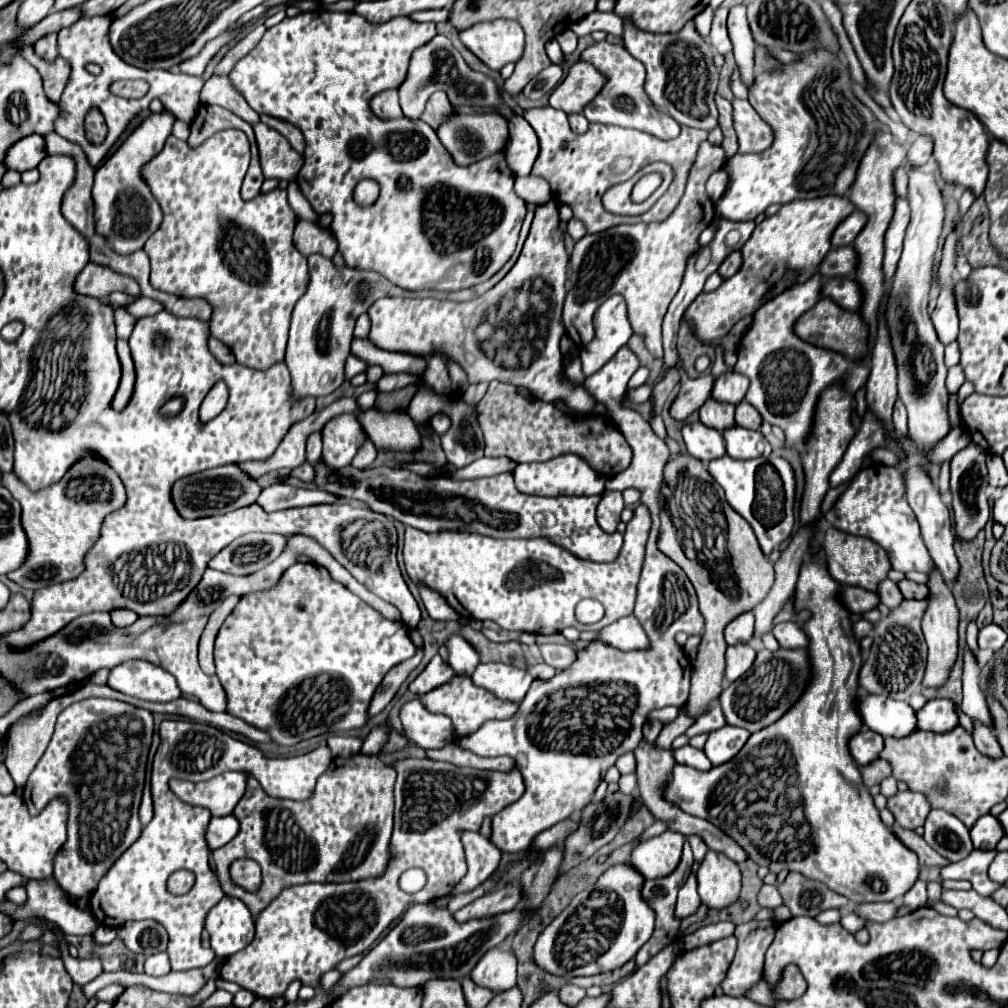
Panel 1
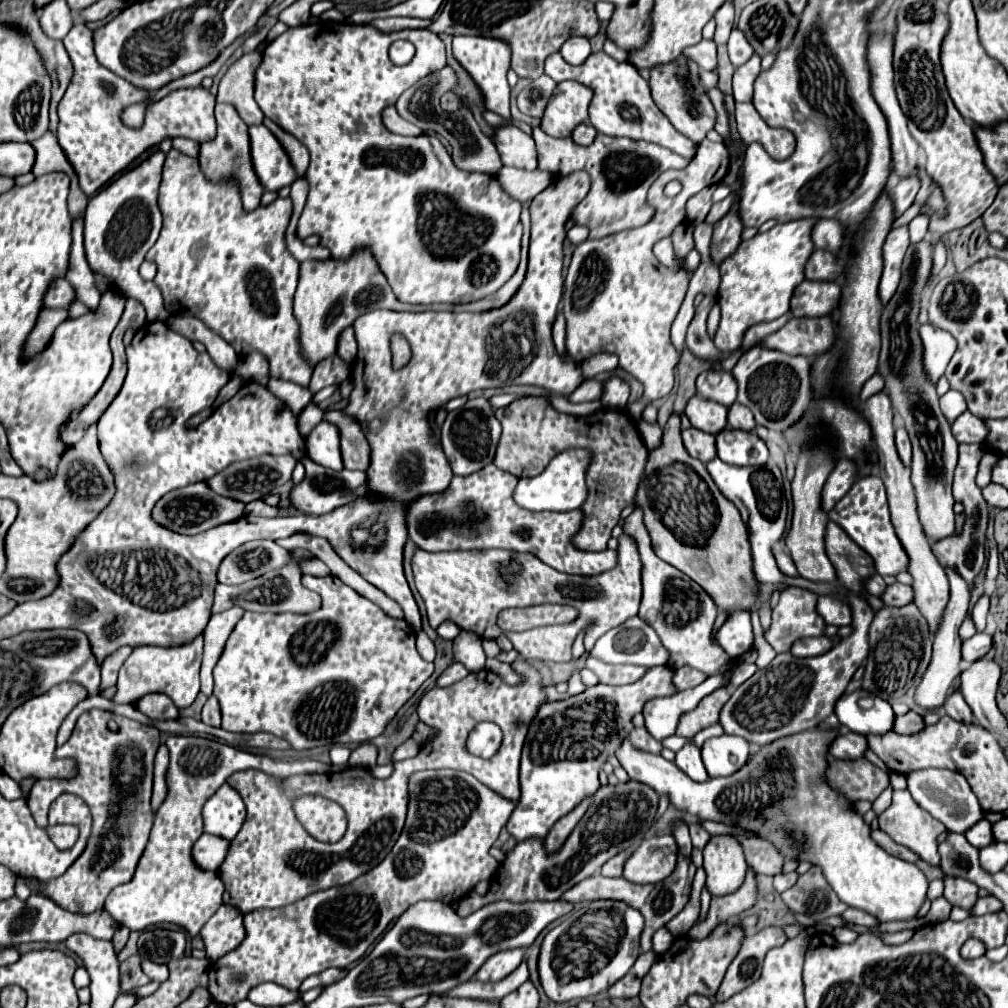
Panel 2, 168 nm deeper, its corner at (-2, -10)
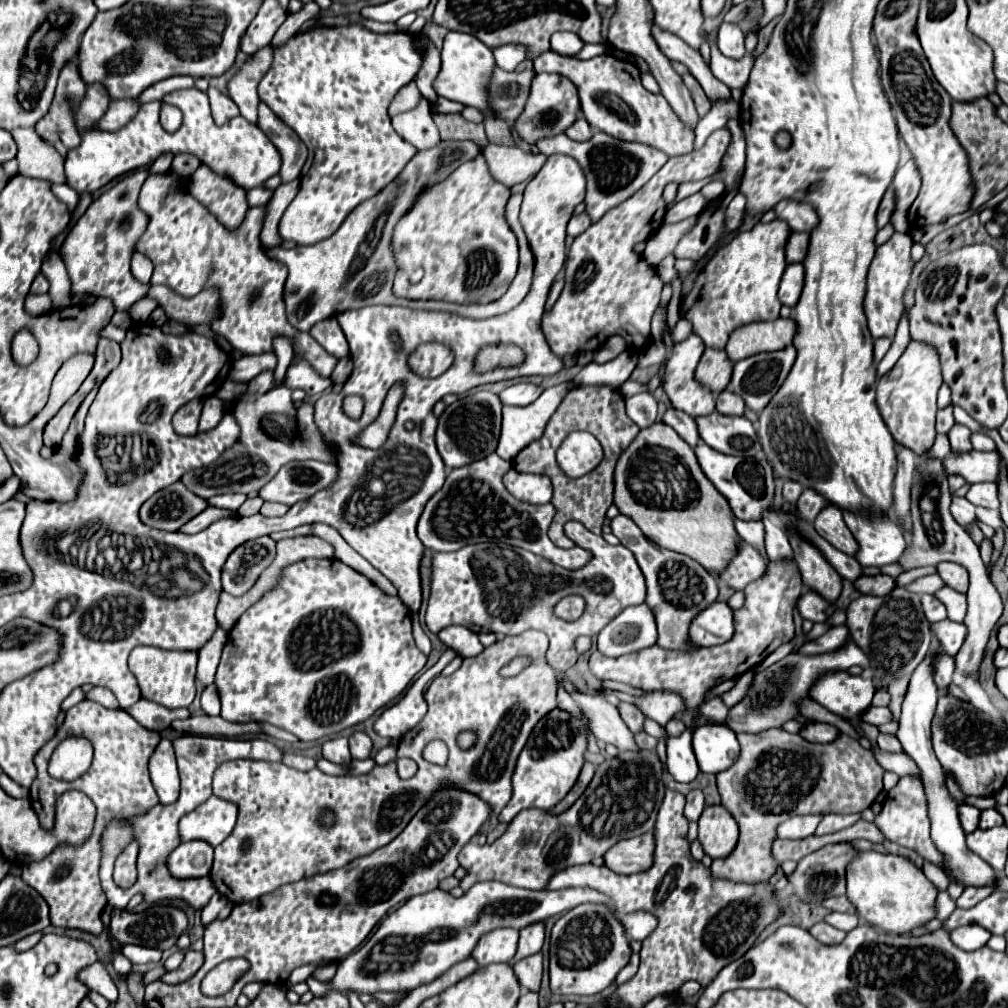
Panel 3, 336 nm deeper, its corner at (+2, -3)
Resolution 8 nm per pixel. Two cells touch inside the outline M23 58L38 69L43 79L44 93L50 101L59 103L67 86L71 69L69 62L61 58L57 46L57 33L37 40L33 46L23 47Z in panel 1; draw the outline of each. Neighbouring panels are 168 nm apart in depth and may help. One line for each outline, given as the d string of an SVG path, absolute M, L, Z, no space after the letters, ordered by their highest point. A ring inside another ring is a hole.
M57 33L49 34L37 40L33 45L34 53L45 59L45 62L54 61L59 56Z
M33 46L23 47L21 55L28 63L35 66L35 69L38 69L43 79L46 96L50 98L50 101L59 103L71 74L69 62L60 55L54 61L45 62L45 59L34 53Z

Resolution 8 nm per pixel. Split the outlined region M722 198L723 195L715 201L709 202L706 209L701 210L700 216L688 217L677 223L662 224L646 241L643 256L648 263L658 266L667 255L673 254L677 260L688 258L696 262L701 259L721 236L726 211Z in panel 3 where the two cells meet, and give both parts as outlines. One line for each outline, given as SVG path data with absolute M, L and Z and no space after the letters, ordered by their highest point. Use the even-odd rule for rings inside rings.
M723 195L715 201L709 202L706 209L701 210L701 215L695 227L676 246L674 257L676 259L688 258L694 262L701 259L708 250L715 245L721 236L725 221Z
M699 216L688 217L677 223L662 224L646 241L644 258L658 266L667 255L673 255L676 246L698 222Z

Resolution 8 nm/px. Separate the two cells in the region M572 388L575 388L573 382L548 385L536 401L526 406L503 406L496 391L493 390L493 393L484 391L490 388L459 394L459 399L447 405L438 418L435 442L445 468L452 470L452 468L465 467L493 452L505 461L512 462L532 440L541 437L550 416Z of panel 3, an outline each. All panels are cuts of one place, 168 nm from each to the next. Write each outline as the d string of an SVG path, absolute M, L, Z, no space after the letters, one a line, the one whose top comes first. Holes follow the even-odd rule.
M573 382L560 383L559 385L548 385L536 401L526 406L503 406L503 420L501 421L501 434L499 435L498 446L495 453L505 461L512 462L514 457L527 447L532 440L539 439L544 432L550 416L565 399L568 392L575 388Z
M480 388L470 390L465 392L465 394L459 394L459 399L451 403L451 405L447 405L438 418L435 442L440 456L445 463L445 468L448 470L470 465L473 461L478 461L495 452L498 446L499 435L501 434L501 421L503 420L503 405L496 391L493 390L493 393L484 391L487 389L490 388Z

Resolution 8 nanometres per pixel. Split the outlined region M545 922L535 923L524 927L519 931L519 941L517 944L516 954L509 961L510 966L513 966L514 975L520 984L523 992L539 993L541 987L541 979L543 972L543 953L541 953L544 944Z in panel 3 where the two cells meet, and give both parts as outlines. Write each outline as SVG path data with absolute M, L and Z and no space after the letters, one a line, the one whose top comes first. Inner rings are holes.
M545 922L535 923L519 931L516 954L509 961L510 966L516 965L518 961L525 959L525 957L541 952L545 937L544 925Z
M538 952L530 957L518 961L513 966L514 975L523 992L539 993L543 972L543 953Z

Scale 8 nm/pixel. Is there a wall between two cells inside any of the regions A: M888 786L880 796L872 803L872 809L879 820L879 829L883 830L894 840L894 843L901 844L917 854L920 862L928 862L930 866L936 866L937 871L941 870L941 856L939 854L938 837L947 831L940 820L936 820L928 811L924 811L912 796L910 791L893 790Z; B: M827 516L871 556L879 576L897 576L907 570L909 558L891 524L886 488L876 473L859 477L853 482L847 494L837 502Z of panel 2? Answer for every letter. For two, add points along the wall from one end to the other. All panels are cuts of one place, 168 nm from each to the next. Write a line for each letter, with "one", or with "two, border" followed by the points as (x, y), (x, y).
A: two, border (894, 790), (889, 806), (877, 816)
B: one

